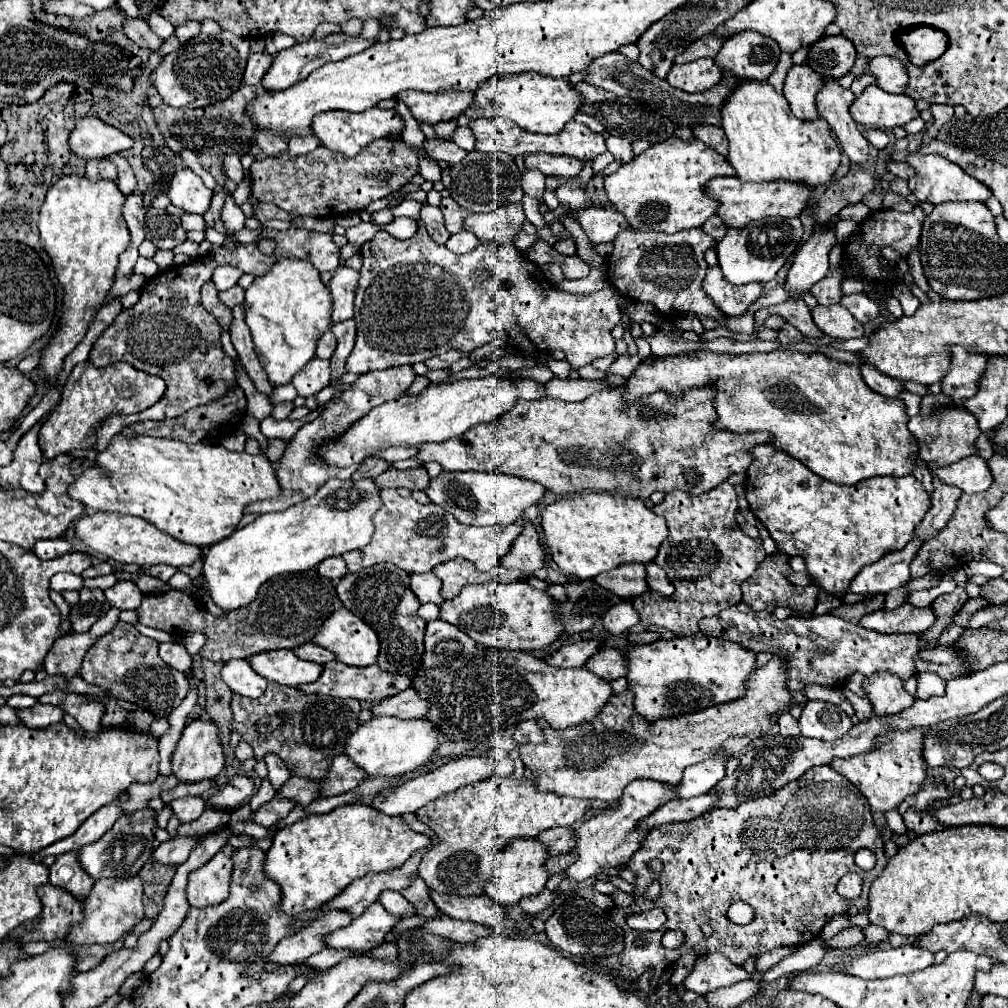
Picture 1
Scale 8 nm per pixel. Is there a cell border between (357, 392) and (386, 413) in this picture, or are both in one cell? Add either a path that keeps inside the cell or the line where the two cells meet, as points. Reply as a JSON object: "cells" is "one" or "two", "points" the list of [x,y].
{"cells":"two","points":[[335,439],[340,438],[342,433],[347,432],[356,421],[360,420],[360,417],[366,416],[373,408],[407,395]]}

